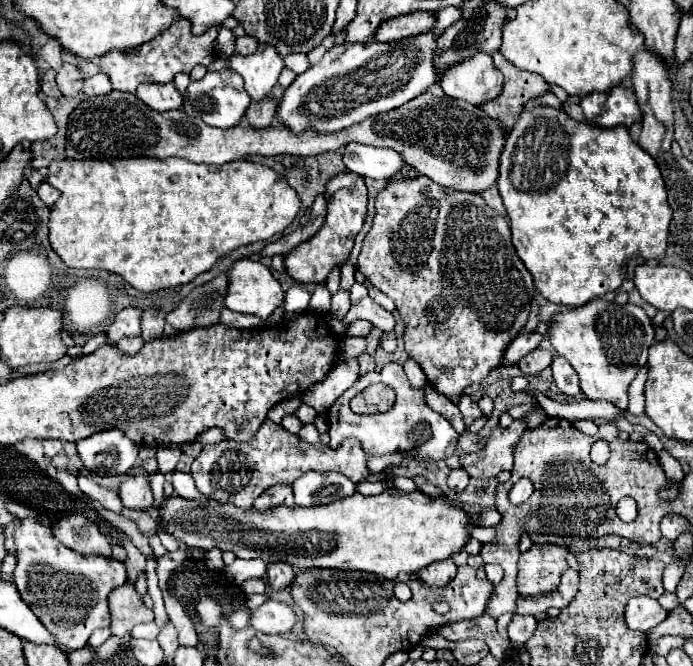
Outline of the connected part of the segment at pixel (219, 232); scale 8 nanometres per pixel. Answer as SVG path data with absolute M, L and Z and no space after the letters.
M112 158L52 160L46 178L62 192L50 212L50 244L70 268L102 268L120 274L140 292L158 292L194 280L224 254L280 234L298 214L296 190L272 168L250 160L226 164L194 164L184 158Z

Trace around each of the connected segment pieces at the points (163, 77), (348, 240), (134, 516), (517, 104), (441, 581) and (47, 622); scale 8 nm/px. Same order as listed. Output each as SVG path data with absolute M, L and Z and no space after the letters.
M176 16L176 22L152 38L152 42L146 42L144 46L138 46L136 50L112 50L100 58L100 70L110 76L112 88L122 90L122 92L136 92L136 86L142 82L156 82L156 84L166 84L172 82L178 72L190 72L196 64L208 66L216 58L216 36L218 30L206 30L204 34L196 36L192 34L192 24L186 18Z
M342 172L334 176L326 186L326 196L328 196L328 214L326 214L324 226L310 240L302 242L298 248L284 254L286 272L300 284L326 282L326 276L336 266L342 266L348 260L350 250L354 246L354 238L362 230L364 220L366 220L368 190L362 176L352 174L352 172Z
M126 512L126 516L136 522L136 526L140 528L140 532L146 538L150 538L150 536L156 534L156 522L154 522L154 518L148 512Z
M496 52L492 58L496 68L504 72L504 90L496 100L482 104L482 108L488 112L488 116L500 120L506 132L510 132L516 124L516 118L520 118L522 114L524 102L528 102L534 96L546 94L548 84L538 74L512 66L500 52Z
M452 560L434 562L418 572L418 578L430 588L444 588L456 576L456 564Z
M32 518L22 520L16 532L16 552L18 566L14 570L14 584L22 600L58 642L64 642L72 650L84 648L94 630L110 626L108 594L126 582L122 562L96 554L78 554L62 546L50 528Z

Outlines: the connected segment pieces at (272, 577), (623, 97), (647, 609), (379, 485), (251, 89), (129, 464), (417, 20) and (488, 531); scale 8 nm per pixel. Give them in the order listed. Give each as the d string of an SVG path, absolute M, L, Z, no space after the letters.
M274 562L268 564L268 582L272 588L286 588L294 580L294 568L288 562Z
M622 84L622 86L616 86L610 90L606 106L604 106L600 118L596 118L596 124L606 126L606 128L612 128L616 124L632 126L636 120L640 120L640 116L642 116L642 110L636 102L632 88Z
M634 596L630 598L624 616L628 628L648 632L650 628L658 626L668 616L668 612L658 604L658 600L652 600L648 596Z
M360 482L358 484L358 492L368 496L368 494L380 494L388 490L388 482Z
M260 44L254 54L226 56L226 66L244 78L246 92L258 102L270 96L270 90L284 68L284 60L274 46Z
M104 430L80 440L78 456L96 476L128 474L138 460L138 446L122 430Z
M412 12L404 16L396 16L390 22L384 22L376 30L378 42L396 42L416 34L424 34L436 28L436 14L434 12Z
M485 527L485 528L474 528L472 532L470 532L471 536L482 543L493 540L496 536L496 528L495 527Z

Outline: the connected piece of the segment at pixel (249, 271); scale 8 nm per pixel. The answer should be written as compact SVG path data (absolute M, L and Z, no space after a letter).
M242 258L234 262L234 266L228 270L228 296L224 300L224 306L230 308L232 312L242 312L242 314L252 314L258 316L260 320L268 320L272 312L284 302L284 290L280 282L274 278L274 274L258 260L252 258Z

